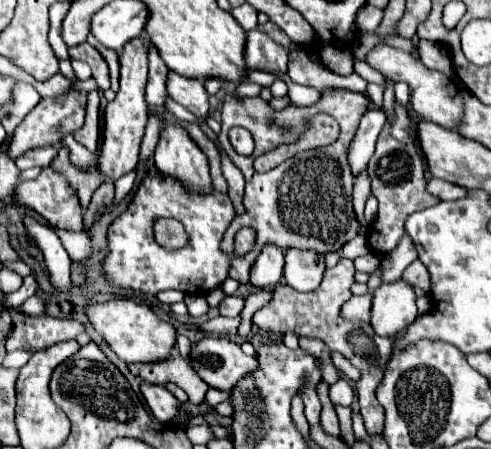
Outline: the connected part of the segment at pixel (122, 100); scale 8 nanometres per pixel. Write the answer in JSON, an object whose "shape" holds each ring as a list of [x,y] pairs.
{"shape":[[[138,35],[136,39],[130,39],[118,51],[118,59],[120,59],[120,91],[116,93],[116,99],[108,103],[104,109],[104,139],[102,139],[100,153],[98,153],[98,171],[102,173],[104,183],[94,191],[92,201],[83,214],[85,230],[89,230],[98,221],[96,210],[112,203],[116,181],[122,175],[136,169],[140,141],[142,141],[144,127],[148,121],[148,111],[146,111],[146,101],[144,101],[144,89],[146,89],[146,77],[148,77],[148,51],[146,51],[144,37]]]}

